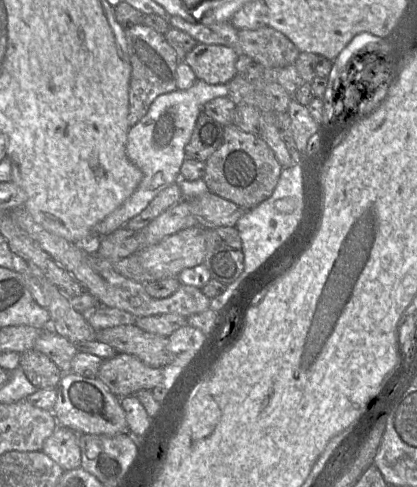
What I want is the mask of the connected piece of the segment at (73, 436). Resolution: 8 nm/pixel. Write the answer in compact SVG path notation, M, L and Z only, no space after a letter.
M59 424L45 440L41 451L48 455L64 471L76 469L81 465L78 434Z

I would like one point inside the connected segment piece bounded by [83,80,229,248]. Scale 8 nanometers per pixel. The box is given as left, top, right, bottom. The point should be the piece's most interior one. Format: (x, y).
(156, 143)

